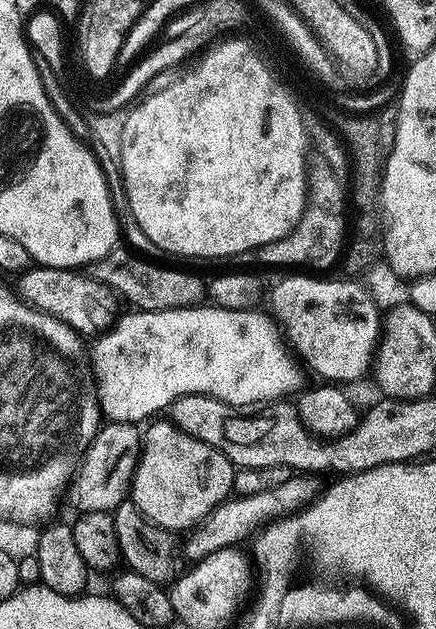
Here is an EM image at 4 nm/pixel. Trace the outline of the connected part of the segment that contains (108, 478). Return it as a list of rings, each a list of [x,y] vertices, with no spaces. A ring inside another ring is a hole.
[[[107,422],[99,426],[96,434],[89,440],[72,479],[77,510],[113,512],[115,507],[119,507],[127,498],[139,450],[140,431],[135,424]]]

